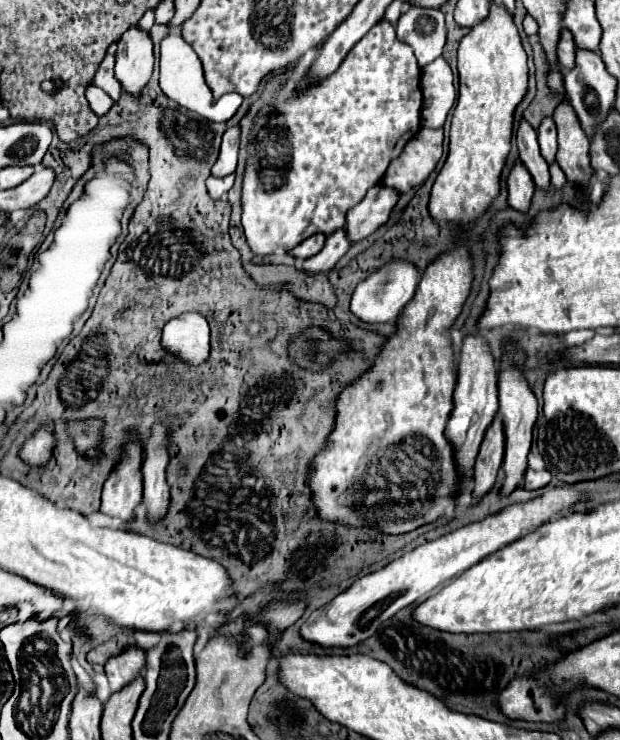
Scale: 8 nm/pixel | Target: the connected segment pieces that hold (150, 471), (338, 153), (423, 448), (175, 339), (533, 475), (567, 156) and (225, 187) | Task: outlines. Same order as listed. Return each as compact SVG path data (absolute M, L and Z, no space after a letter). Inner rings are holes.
M157 423L147 443L147 459L143 463L143 505L149 523L163 521L169 509L169 485L165 481L167 467L167 423Z
M381 19L343 59L343 63L337 67L335 73L331 73L329 77L325 77L323 81L317 81L313 85L307 87L297 87L299 83L293 81L293 89L287 93L285 85L289 83L289 73L281 73L279 75L279 83L277 83L277 91L271 97L271 103L267 107L263 107L255 119L253 119L253 129L249 133L249 143L247 143L247 165L245 165L245 175L243 175L243 195L241 195L241 203L243 203L243 215L241 215L241 223L245 227L245 237L249 247L257 253L257 255L271 255L277 247L281 249L291 249L295 245L299 245L303 239L315 235L315 233L325 233L329 235L331 231L339 229L345 225L345 215L351 207L355 207L367 193L367 189L371 185L377 185L383 179L385 169L389 167L389 163L399 157L399 153L403 151L403 145L421 129L421 105L423 105L423 95L421 95L421 67L413 55L413 49L409 45L403 45L397 35L395 35L395 27L387 21ZM263 115L267 115L267 125L261 125Z
M455 249L429 265L415 297L405 305L397 319L399 333L383 347L375 365L337 399L339 425L329 437L329 445L315 457L309 477L319 515L329 521L341 521L353 527L375 527L381 533L409 533L453 507L457 473L453 467L453 449L443 435L447 417L453 409L453 351L445 337L453 319L459 315L471 287L471 265L467 249Z
M183 313L163 327L163 347L191 365L199 365L209 353L209 325L199 313Z
M527 469L523 487L525 487L527 491L539 491L539 489L543 489L549 481L551 481L551 473L549 473L549 471L533 471L533 469Z
M561 101L553 113L557 133L559 133L559 149L557 161L567 175L569 181L585 185L591 175L589 165L589 139L579 123L577 113L573 111L569 101Z
M227 175L223 179L217 179L217 177L209 177L207 179L207 191L213 199L221 199L223 193L227 193L231 187L233 187L233 179L235 175Z

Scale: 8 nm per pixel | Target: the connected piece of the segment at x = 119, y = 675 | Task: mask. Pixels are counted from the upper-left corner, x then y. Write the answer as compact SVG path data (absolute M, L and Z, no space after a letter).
M131 647L125 653L121 653L119 657L113 657L107 661L105 665L105 673L109 679L109 687L111 693L121 691L123 687L127 687L135 677L139 677L141 669L145 665L145 655L143 651Z

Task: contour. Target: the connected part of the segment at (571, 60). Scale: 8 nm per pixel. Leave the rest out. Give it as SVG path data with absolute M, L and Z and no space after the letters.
M561 29L559 43L557 43L557 61L563 69L573 69L575 65L575 41L569 29Z

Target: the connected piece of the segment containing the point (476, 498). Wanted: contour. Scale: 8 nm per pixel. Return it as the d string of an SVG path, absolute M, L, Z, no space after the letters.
M499 417L491 423L491 427L485 433L485 439L481 443L475 467L473 467L473 505L481 503L481 499L491 491L491 487L497 481L499 467L503 463L503 449L505 449L505 433L503 433L503 423Z

